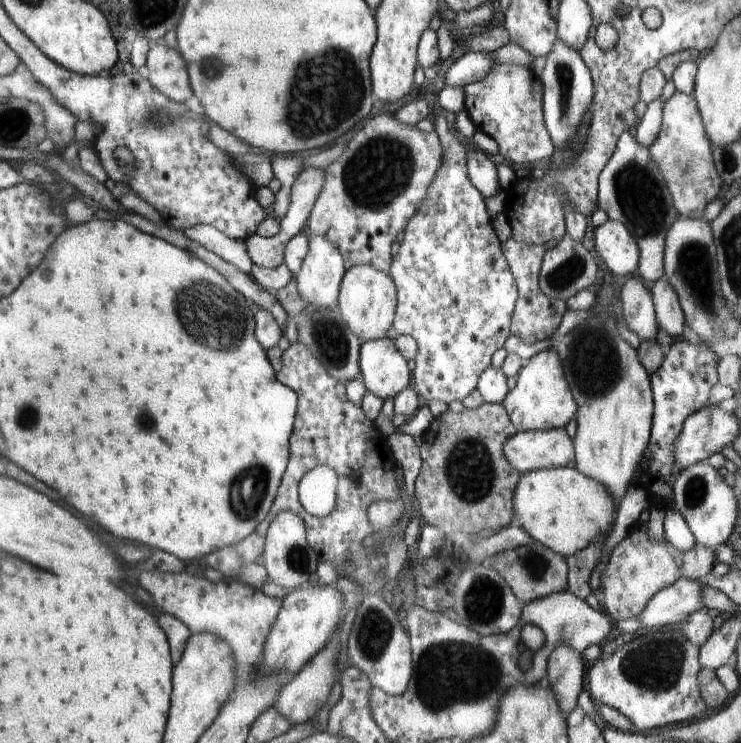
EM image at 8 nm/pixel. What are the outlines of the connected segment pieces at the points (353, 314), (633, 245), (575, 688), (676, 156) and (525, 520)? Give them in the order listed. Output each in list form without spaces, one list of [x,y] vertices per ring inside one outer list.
[[[370,265],[351,267],[345,271],[341,280],[337,305],[345,325],[360,343],[386,338],[393,328],[397,305],[397,294],[392,277]]]
[[[606,220],[594,230],[594,244],[598,257],[618,276],[628,276],[639,265],[640,251],[634,237],[620,221]]]
[[[556,647],[549,656],[544,681],[553,692],[556,704],[567,717],[580,702],[584,668],[582,655],[577,655],[570,647]]]
[[[675,92],[663,105],[661,131],[648,147],[651,159],[664,177],[674,208],[680,217],[702,219],[705,208],[721,190],[721,178],[713,161],[711,140],[706,134],[692,94]]]
[[[554,467],[527,472],[520,475],[513,494],[514,521],[534,540],[551,548],[553,551],[572,556],[594,541],[607,538],[616,518],[617,500],[613,494],[596,479],[582,474],[578,469]]]

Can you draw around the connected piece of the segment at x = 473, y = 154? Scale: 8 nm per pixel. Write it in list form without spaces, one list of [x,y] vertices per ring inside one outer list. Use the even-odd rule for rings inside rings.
[[[482,149],[467,150],[467,171],[470,182],[484,198],[502,189],[497,179],[495,164]]]

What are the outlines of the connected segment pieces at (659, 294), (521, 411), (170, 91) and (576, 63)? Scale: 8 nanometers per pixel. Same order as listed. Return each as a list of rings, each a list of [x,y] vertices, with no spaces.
[[[666,278],[658,279],[651,288],[655,317],[659,328],[670,336],[678,336],[684,328],[685,316],[678,293]]]
[[[554,346],[548,351],[535,354],[518,371],[516,386],[508,391],[502,403],[517,432],[562,429],[576,416],[577,404],[564,378]]]
[[[160,38],[147,52],[148,80],[151,85],[176,102],[190,100],[193,93],[184,57]]]
[[[554,41],[552,50],[546,56],[546,64],[540,77],[542,82],[543,119],[552,146],[564,148],[570,138],[576,134],[576,128],[582,122],[582,116],[590,110],[595,86],[586,63],[579,55],[580,51],[566,46],[563,42]]]

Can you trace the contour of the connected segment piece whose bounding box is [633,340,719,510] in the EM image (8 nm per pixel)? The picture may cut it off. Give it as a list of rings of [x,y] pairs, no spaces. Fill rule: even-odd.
[[[676,341],[660,366],[651,374],[653,394],[653,415],[650,438],[641,456],[633,481],[642,486],[647,494],[647,507],[663,504],[666,509],[674,510],[672,485],[678,478],[681,466],[675,459],[675,442],[682,430],[684,421],[697,410],[708,404],[711,388],[718,382],[718,356],[713,347],[694,346],[689,341]],[[655,482],[664,482],[664,492],[652,491]]]

